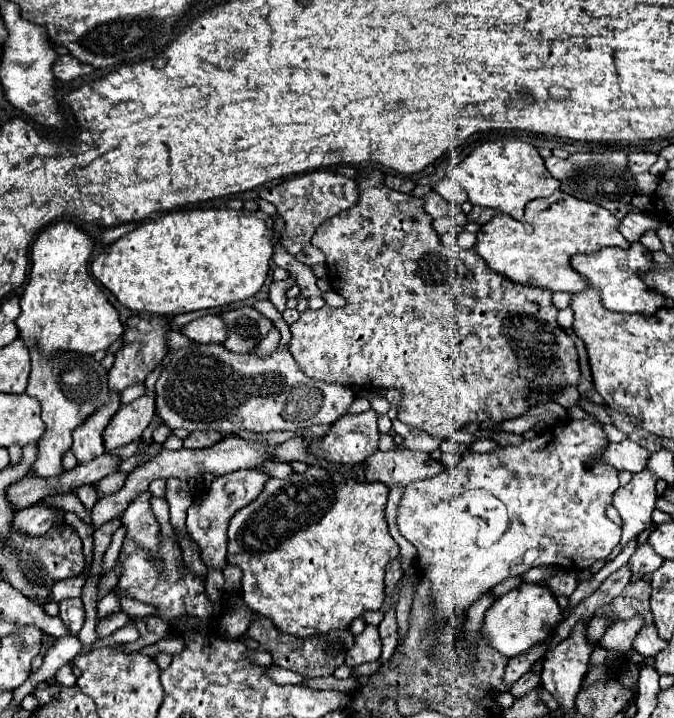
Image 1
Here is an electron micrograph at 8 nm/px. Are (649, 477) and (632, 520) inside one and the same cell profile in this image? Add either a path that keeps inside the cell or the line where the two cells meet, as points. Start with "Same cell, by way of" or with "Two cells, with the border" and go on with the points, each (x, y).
Same cell, by way of (639, 498)

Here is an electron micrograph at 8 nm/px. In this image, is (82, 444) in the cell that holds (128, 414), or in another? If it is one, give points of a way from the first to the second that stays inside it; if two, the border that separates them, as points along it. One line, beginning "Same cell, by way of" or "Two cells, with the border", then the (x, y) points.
Two cells, with the border (106, 450), (103, 433), (111, 422), (113, 415), (121, 408), (121, 405)

